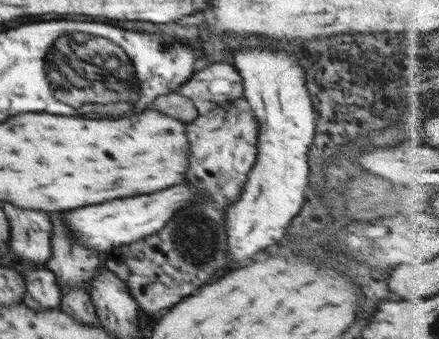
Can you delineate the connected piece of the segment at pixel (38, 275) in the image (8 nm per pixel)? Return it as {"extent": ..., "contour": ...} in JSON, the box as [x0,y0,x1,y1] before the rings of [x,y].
{"extent":[24,270,62,308],"contour":[[[28,270],[26,272],[26,300],[24,304],[28,304],[28,294],[32,300],[36,300],[42,308],[60,308],[62,304],[62,292],[56,286],[56,278],[52,272],[48,270]]]}

